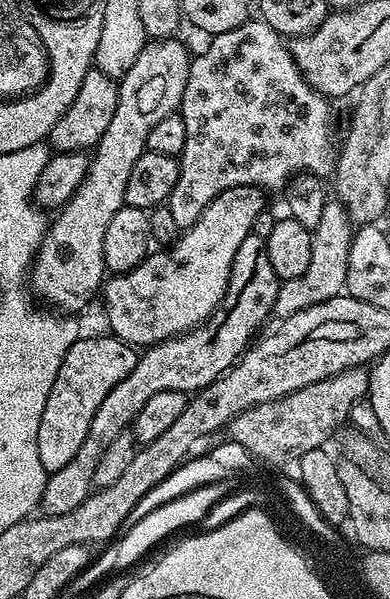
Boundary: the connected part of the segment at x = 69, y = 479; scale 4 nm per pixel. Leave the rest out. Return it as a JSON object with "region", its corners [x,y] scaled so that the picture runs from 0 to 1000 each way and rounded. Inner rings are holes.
{"region":[[[644,389],[618,401],[618,414],[608,414],[597,427],[582,486],[559,514],[485,556],[428,564],[400,578],[374,579],[356,591],[341,621],[331,621],[331,628],[321,628],[321,634],[310,634],[310,641],[290,646],[279,661],[259,668],[259,681],[249,681],[238,708],[228,708],[228,723],[218,726],[208,748],[197,748],[197,761],[187,761],[167,781],[146,781],[146,788],[123,791],[108,856],[133,861],[187,855],[187,848],[205,845],[238,823],[238,788],[249,788],[269,748],[279,748],[300,728],[338,716],[351,688],[362,688],[403,654],[464,654],[490,661],[592,616],[677,549],[674,536],[697,529],[718,476],[721,466],[700,454],[700,441],[690,441],[685,399]]]}

